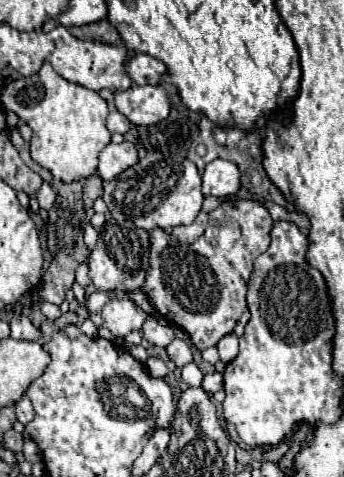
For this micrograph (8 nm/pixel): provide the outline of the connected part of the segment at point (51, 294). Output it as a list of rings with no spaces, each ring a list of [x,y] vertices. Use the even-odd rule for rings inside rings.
[[[54,180],[52,188],[56,192],[56,204],[50,210],[50,220],[46,222],[48,230],[48,250],[52,252],[52,262],[50,268],[42,276],[42,286],[40,286],[40,296],[44,302],[52,304],[62,304],[66,290],[72,288],[74,284],[74,272],[78,264],[88,260],[88,250],[82,240],[82,228],[84,228],[84,204],[82,204],[82,184],[80,182],[60,182]]]

